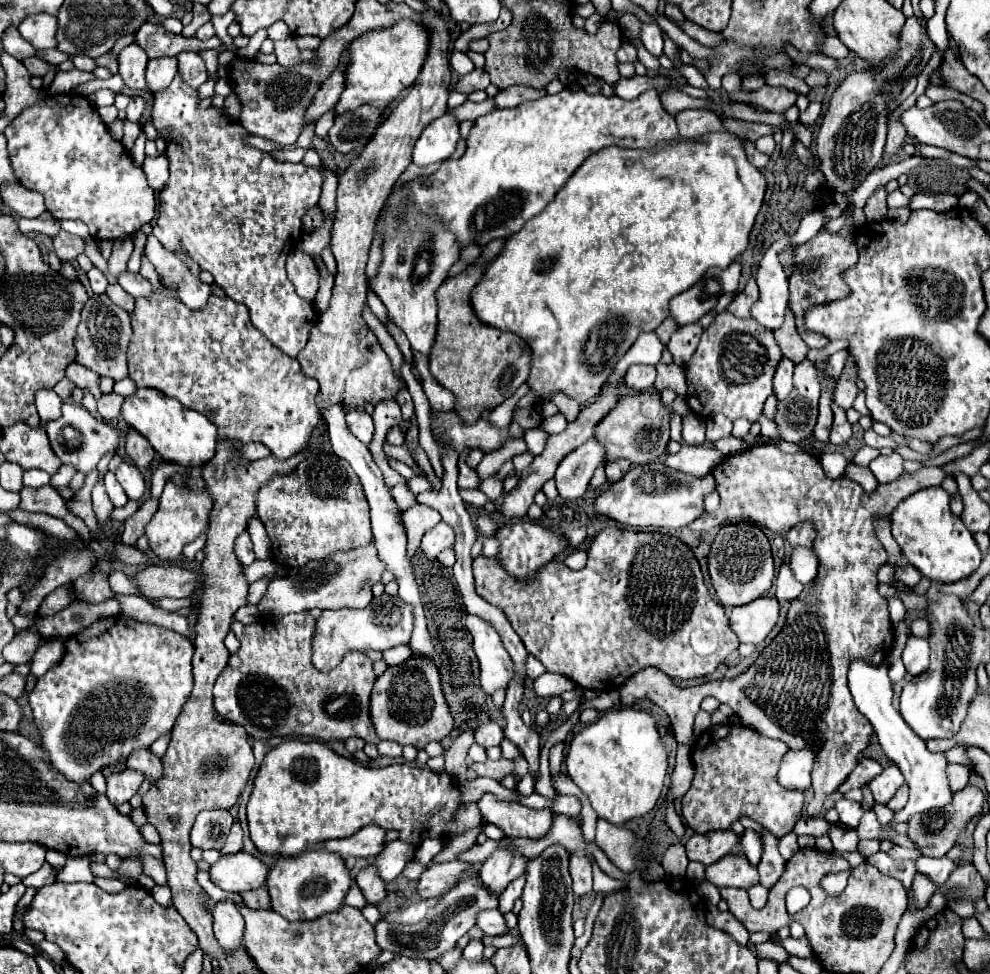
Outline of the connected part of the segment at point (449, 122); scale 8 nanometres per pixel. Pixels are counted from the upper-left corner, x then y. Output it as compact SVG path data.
M444 113L424 127L420 139L414 145L414 163L424 167L430 163L442 163L448 159L460 139L460 121L452 113Z

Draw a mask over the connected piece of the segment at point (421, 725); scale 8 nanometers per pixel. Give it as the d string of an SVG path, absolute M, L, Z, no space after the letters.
M410 657L400 667L388 667L374 683L370 715L380 739L414 745L418 751L430 741L442 741L454 729L454 719L440 685L440 673L426 659Z

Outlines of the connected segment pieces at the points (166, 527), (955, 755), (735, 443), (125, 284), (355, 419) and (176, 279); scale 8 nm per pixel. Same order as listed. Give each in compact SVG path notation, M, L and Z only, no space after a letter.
M166 483L162 495L160 495L160 507L152 521L146 527L146 535L150 539L150 549L162 559L178 559L184 545L192 543L200 533L208 531L208 521L210 521L210 509L212 509L212 499L208 491L180 491L176 483Z
M952 747L946 755L948 755L948 763L960 763L960 765L966 765L968 769L972 769L972 771L974 771L972 761L968 759L968 755L966 755L966 749L964 749L964 747Z
M724 437L724 439L720 439L720 441L714 443L714 449L728 457L728 455L734 455L734 453L744 451L746 449L746 443L740 441L740 439L736 439L736 437Z
M122 271L122 273L118 275L118 283L122 285L122 289L124 289L126 293L130 293L130 295L136 297L136 299L138 299L138 297L146 297L146 295L152 293L150 281L144 279L144 277L138 275L138 273Z
M350 411L346 413L346 425L352 431L354 437L358 437L362 443L370 443L374 435L374 421L366 411Z
M150 235L146 241L144 257L154 265L160 283L174 289L178 293L178 299L188 309L204 307L204 303L212 295L210 285L202 283L196 275L192 275L188 265L180 257L176 257L176 253L166 251L154 235Z

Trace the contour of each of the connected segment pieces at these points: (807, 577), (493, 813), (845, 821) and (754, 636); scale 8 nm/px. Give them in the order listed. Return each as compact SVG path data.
M794 547L790 553L790 569L792 569L796 581L800 581L804 587L808 587L808 583L812 583L818 575L818 557L816 557L814 549Z
M484 793L476 805L482 817L500 827L508 837L538 839L552 827L552 813L548 809L536 811L514 801L500 801L492 793Z
M848 799L836 801L834 809L838 811L838 821L840 821L842 825L850 827L850 829L854 829L854 827L858 825L858 821L860 821L860 817L862 817L862 813L864 813L862 807L860 807L860 803L848 801Z
M760 597L748 605L740 605L734 607L730 613L730 629L738 635L740 643L752 643L752 645L760 645L768 633L774 629L774 625L778 623L778 615L780 615L780 605L774 597Z

